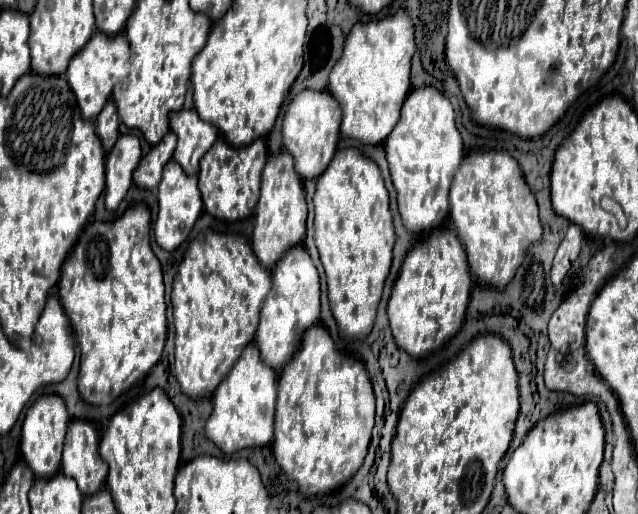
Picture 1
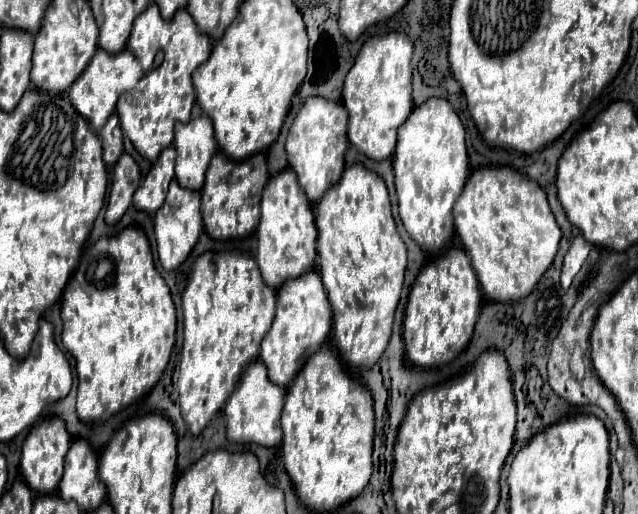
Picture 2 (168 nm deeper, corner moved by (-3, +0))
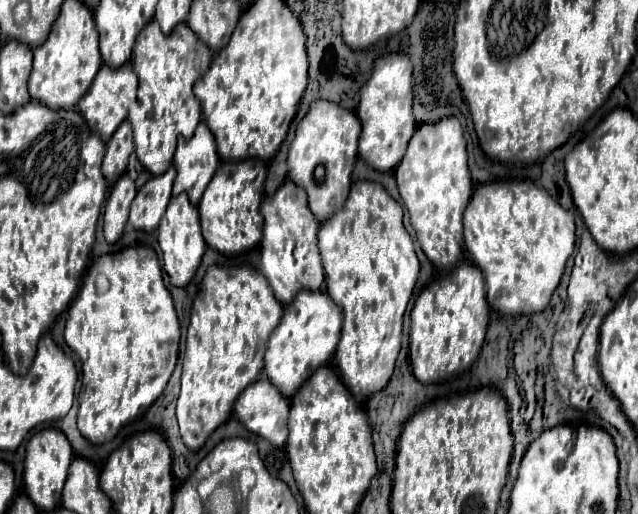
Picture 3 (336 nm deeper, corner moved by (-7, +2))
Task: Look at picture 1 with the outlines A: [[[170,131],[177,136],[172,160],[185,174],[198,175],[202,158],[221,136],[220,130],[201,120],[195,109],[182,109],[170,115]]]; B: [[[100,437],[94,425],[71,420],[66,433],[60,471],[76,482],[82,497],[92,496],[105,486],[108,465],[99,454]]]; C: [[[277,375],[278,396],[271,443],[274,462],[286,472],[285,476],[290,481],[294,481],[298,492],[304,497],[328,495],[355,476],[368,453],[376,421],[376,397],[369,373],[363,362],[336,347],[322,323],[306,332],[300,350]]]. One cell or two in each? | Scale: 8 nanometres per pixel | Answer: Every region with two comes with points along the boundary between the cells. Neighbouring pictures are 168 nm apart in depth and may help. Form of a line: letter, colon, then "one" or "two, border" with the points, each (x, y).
A: one
B: one
C: one

